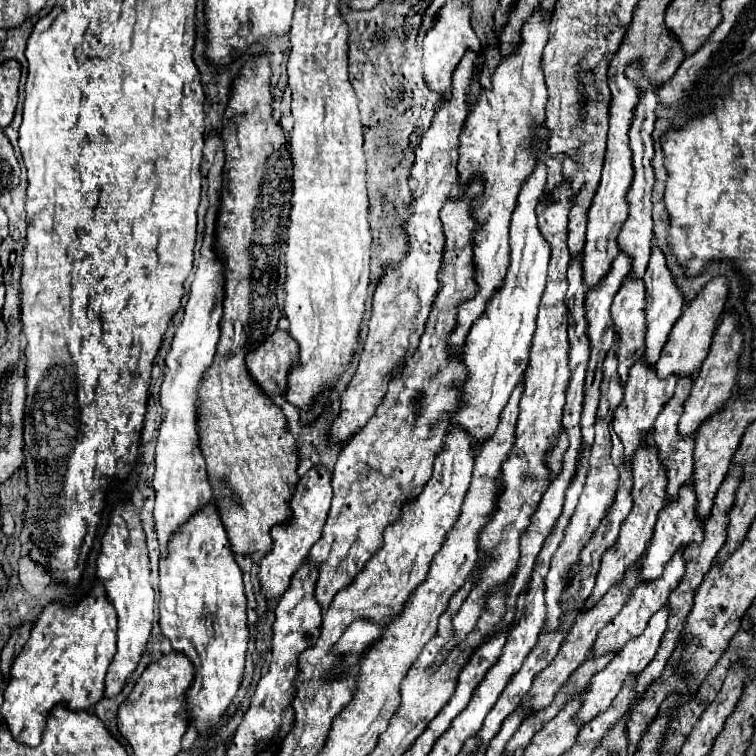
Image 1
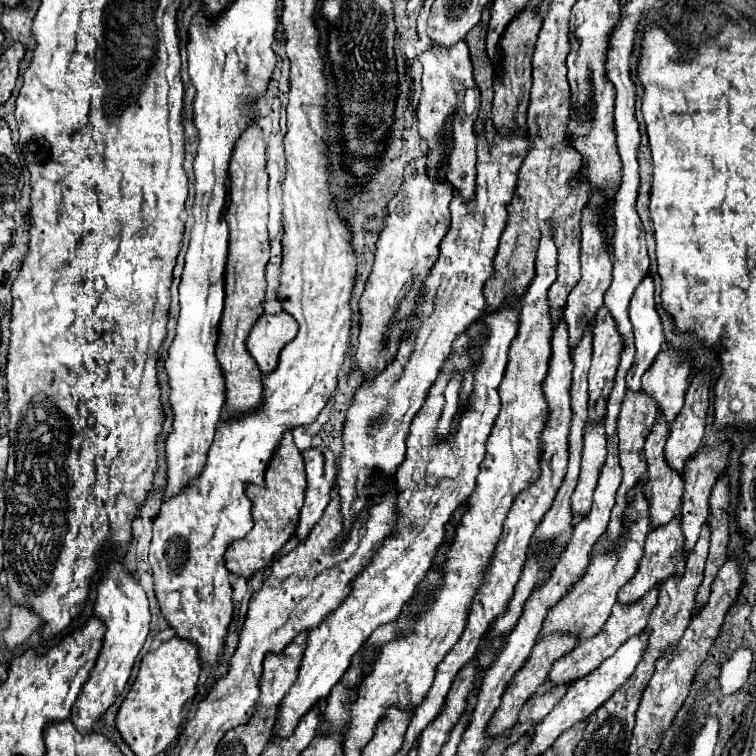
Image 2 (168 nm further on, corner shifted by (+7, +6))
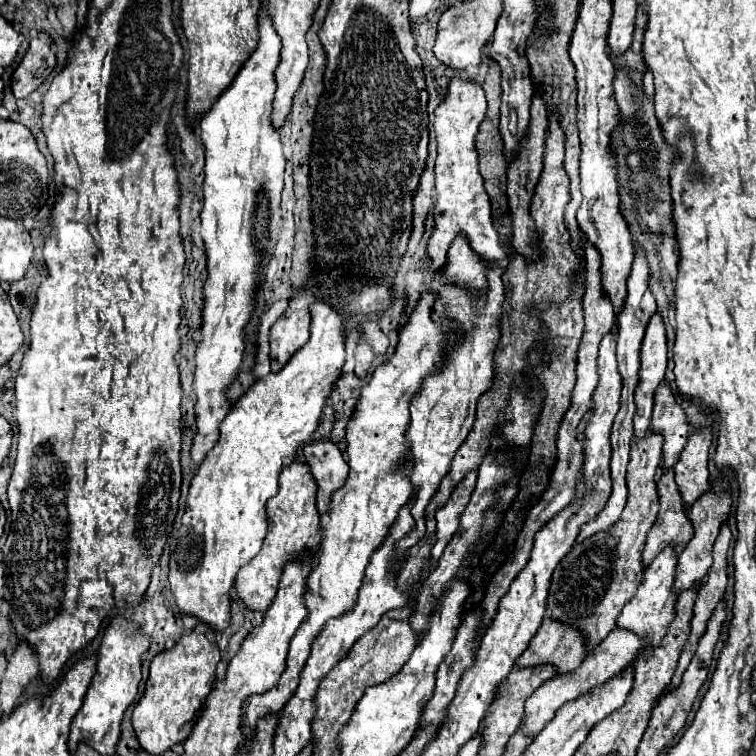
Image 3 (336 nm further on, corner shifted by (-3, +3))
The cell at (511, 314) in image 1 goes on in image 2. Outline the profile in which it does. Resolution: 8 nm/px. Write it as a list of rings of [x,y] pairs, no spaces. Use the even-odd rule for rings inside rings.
[[[510,300],[510,304],[498,312],[492,312],[484,318],[490,328],[490,336],[484,340],[476,340],[478,350],[482,352],[482,360],[474,368],[474,392],[470,396],[470,404],[460,418],[458,434],[448,434],[444,440],[436,440],[436,424],[440,420],[440,412],[444,406],[444,388],[458,368],[464,372],[470,368],[470,338],[464,334],[458,336],[454,348],[442,366],[436,382],[432,384],[428,398],[420,412],[416,414],[410,434],[406,438],[406,460],[400,464],[396,472],[396,524],[392,534],[384,540],[384,544],[376,550],[370,564],[352,580],[350,594],[346,600],[330,612],[328,618],[322,620],[318,628],[308,630],[304,658],[298,670],[298,678],[290,692],[280,702],[274,736],[288,738],[292,736],[300,718],[314,708],[320,700],[326,700],[330,690],[342,680],[344,672],[350,666],[352,656],[366,644],[370,634],[388,622],[394,622],[402,608],[416,594],[418,584],[424,580],[426,572],[432,566],[432,560],[446,540],[446,526],[452,520],[452,514],[460,508],[462,502],[472,494],[476,486],[476,476],[480,470],[480,462],[486,454],[486,440],[492,424],[500,412],[500,396],[498,386],[504,378],[504,368],[508,364],[508,348],[516,336],[520,316],[520,300]]]

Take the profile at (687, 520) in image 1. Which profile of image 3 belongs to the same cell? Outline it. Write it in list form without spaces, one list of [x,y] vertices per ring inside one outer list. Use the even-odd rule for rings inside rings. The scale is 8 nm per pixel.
[[[668,545],[644,569],[638,591],[636,591],[634,599],[630,599],[630,603],[626,603],[626,607],[618,615],[616,625],[626,627],[626,629],[630,629],[638,635],[646,635],[646,643],[658,643],[666,635],[670,621],[674,619],[674,605],[676,605],[676,599],[678,599],[678,593],[674,593],[676,567],[678,567],[678,557],[676,557],[676,551],[674,551],[674,545]]]

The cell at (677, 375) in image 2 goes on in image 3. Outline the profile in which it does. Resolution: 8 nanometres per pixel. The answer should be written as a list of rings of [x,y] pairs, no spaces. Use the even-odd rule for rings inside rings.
[[[662,383],[654,393],[654,413],[652,413],[652,429],[664,435],[664,463],[662,467],[674,467],[680,451],[686,445],[690,425],[686,411],[676,401],[676,395],[670,389],[670,383]]]

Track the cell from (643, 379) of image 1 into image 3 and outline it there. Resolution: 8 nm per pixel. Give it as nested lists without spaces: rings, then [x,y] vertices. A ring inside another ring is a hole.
[[[648,429],[646,437],[636,437],[630,443],[630,463],[626,473],[626,485],[628,485],[628,501],[622,513],[622,519],[604,535],[594,535],[586,539],[584,543],[576,545],[556,567],[548,591],[548,611],[554,619],[562,623],[570,623],[578,627],[580,631],[586,631],[586,641],[594,647],[600,643],[616,625],[616,617],[620,615],[626,601],[634,597],[634,591],[642,577],[642,549],[646,543],[646,533],[656,521],[658,513],[658,487],[656,487],[656,473],[662,457],[662,435]]]

